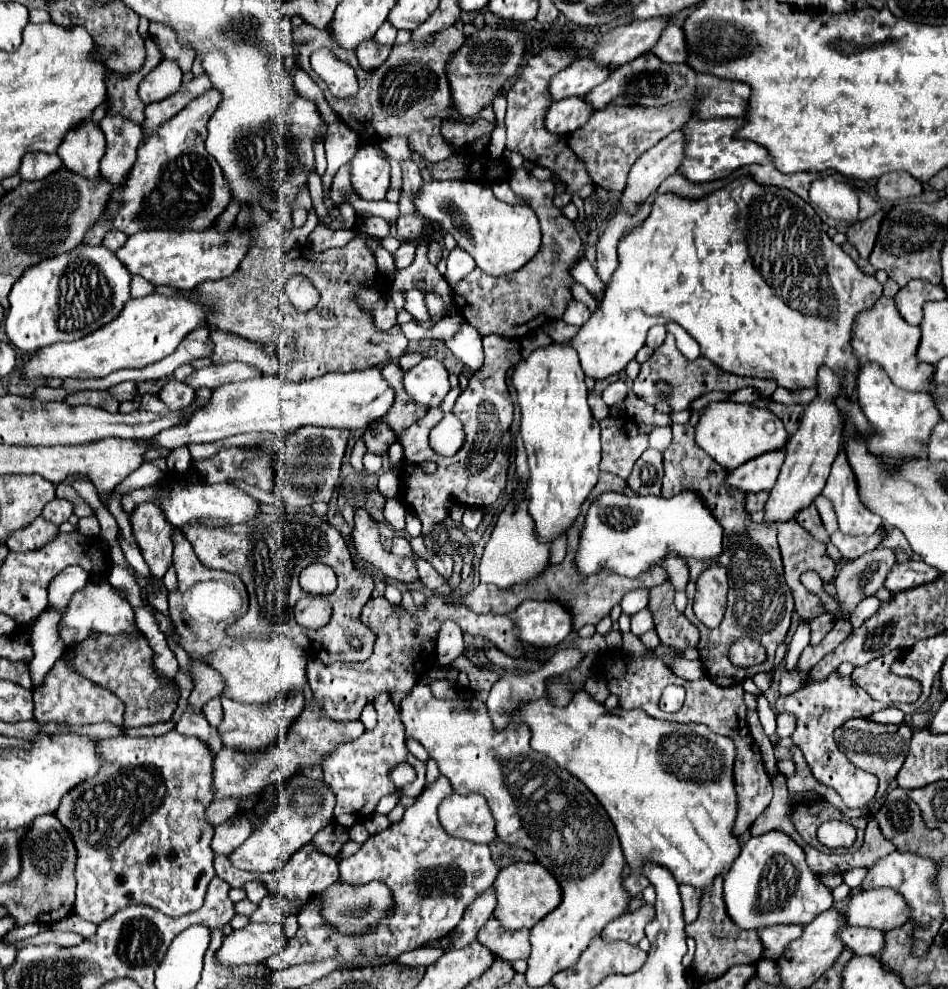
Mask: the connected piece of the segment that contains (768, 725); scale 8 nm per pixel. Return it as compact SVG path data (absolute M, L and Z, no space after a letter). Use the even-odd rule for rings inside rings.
M763 693L761 695L758 695L758 697L756 698L757 698L757 703L758 703L757 712L758 712L758 716L759 716L761 725L766 735L771 736L776 731L777 714L770 707L768 700Z

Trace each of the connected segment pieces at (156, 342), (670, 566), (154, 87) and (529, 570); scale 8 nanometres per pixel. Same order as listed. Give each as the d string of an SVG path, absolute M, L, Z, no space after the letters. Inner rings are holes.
M152 293L142 299L130 299L122 315L112 323L102 326L84 339L70 343L54 343L38 349L22 367L26 383L46 379L100 379L118 369L136 369L156 363L180 345L180 341L196 327L206 325L206 309L190 301L190 293L178 293L176 297L164 297ZM108 363L108 365L104 365Z
M668 557L666 561L662 561L662 567L670 575L670 581L674 583L676 589L686 587L686 583L688 583L688 567L680 557Z
M164 59L142 83L140 83L140 99L148 103L162 101L170 95L174 95L182 85L182 71L176 61Z
M520 499L518 507L516 509L512 507L514 501L510 501L508 507L500 513L492 537L484 547L484 555L478 567L480 581L484 584L494 584L500 589L508 589L516 583L526 583L534 579L548 567L550 557L550 543L538 543L534 537L534 521L526 509L528 501Z

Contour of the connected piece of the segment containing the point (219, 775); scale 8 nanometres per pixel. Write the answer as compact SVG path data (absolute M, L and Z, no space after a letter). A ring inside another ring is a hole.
M316 703L308 705L300 713L298 721L290 725L286 737L280 737L274 745L262 749L262 751L240 751L224 747L214 757L214 789L216 799L224 797L248 797L260 793L264 787L272 783L282 783L288 777L292 777L300 765L316 765L320 763L334 745L340 745L342 741L352 741L364 733L364 725L360 721L334 721L326 713L320 711Z

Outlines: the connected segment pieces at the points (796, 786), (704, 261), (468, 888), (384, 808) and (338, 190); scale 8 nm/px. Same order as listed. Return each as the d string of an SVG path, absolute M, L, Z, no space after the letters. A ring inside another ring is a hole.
M792 747L790 749L792 757L794 757L794 763L796 763L796 773L792 777L788 777L786 781L786 787L790 793L808 793L808 791L816 791L820 793L826 801L830 801L834 807L838 807L840 811L844 811L848 817L860 817L864 813L868 813L868 807L866 809L846 809L846 805L840 801L838 793L834 789L830 789L828 785L822 785L810 771L810 767L806 765L806 759L802 755L802 751L798 747Z
M742 177L740 179L740 199L736 201L732 197L732 191L736 187L736 183L710 193L708 197L702 199L682 199L678 195L658 195L654 205L652 205L652 213L650 217L636 229L632 229L626 237L622 237L620 245L618 245L618 255L620 255L620 265L614 271L606 293L600 301L600 307L590 315L590 319L578 329L578 333L566 341L566 345L570 345L572 349L576 349L578 357L580 357L580 365L584 369L584 373L592 379L606 379L614 373L620 373L628 361L632 361L636 357L636 353L644 347L646 343L646 333L650 327L654 325L668 325L668 323L678 323L684 331L688 331L702 347L702 355L706 359L710 359L714 365L718 365L722 371L726 373L734 373L740 377L758 377L758 379L772 379L776 381L778 387L784 387L788 391L800 391L800 389L808 389L808 387L816 387L816 373L820 367L830 367L842 381L842 389L840 393L846 395L848 399L854 399L852 395L856 393L856 373L858 373L858 359L854 359L852 355L852 325L854 325L854 317L858 313L862 313L864 309L870 309L874 305L874 301L878 297L882 297L882 285L870 277L864 275L858 265L842 251L840 245L836 245L824 229L824 223L820 221L818 213L814 211L814 207L810 203L806 203L804 199L800 199L798 195L794 195L788 189L778 189L778 187L760 187L758 183L754 183L750 177Z
M440 777L422 791L412 807L406 807L404 819L400 823L394 823L386 831L372 835L358 853L342 859L342 881L352 885L364 885L378 879L390 885L396 907L388 917L382 919L378 929L366 935L346 937L336 929L328 927L320 915L320 905L316 901L310 901L306 909L302 909L298 915L300 929L294 939L288 941L286 949L268 957L264 965L276 971L324 957L342 959L348 965L352 965L350 961L354 959L372 961L376 957L384 957L392 961L404 951L412 951L416 947L422 947L430 939L440 939L448 935L462 919L464 909L482 891L486 891L498 875L498 867L490 859L488 845L476 845L472 841L450 837L442 829L438 821L438 805L450 793L450 781L446 781L446 777Z
M392 793L392 795L382 797L380 803L378 803L378 807L376 807L376 813L378 813L378 815L388 815L388 813L398 805L400 797L402 797L400 793Z
M350 165L340 167L340 171L334 175L334 181L332 181L332 193L330 193L330 199L334 201L334 205L346 203L344 193L354 193L352 187L350 187Z

